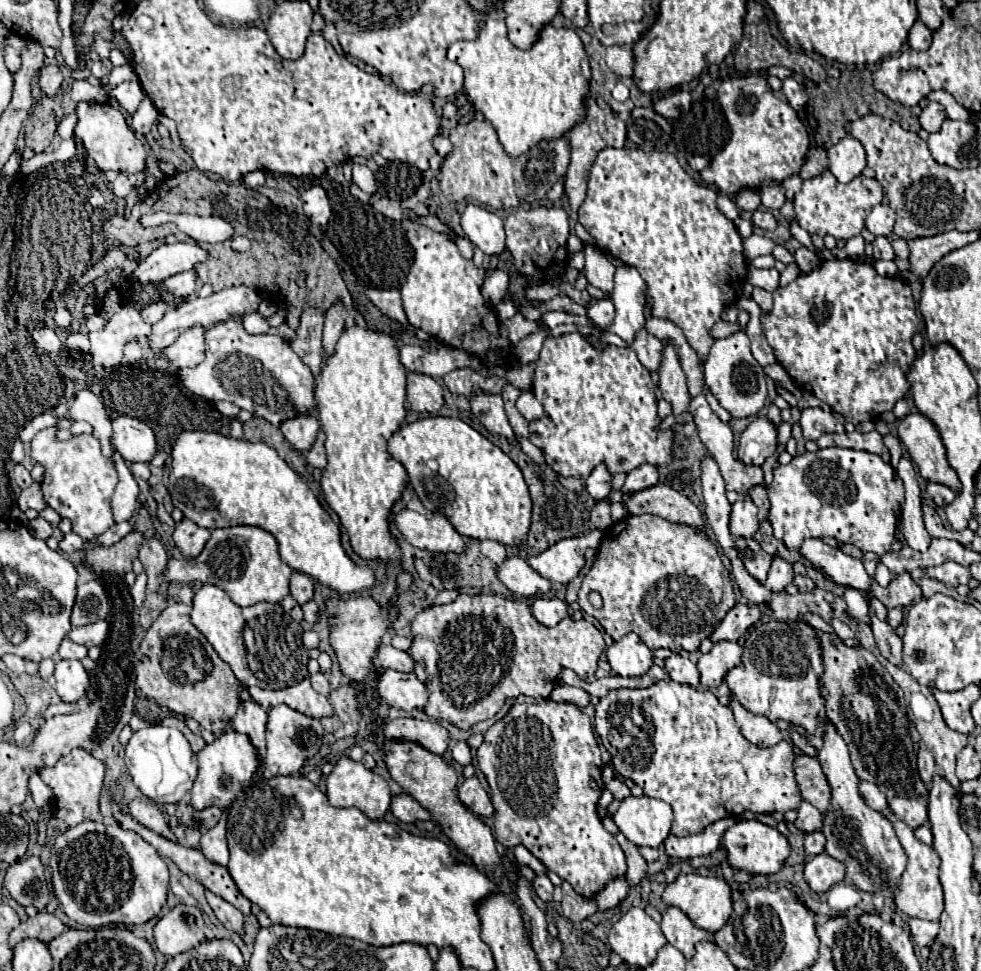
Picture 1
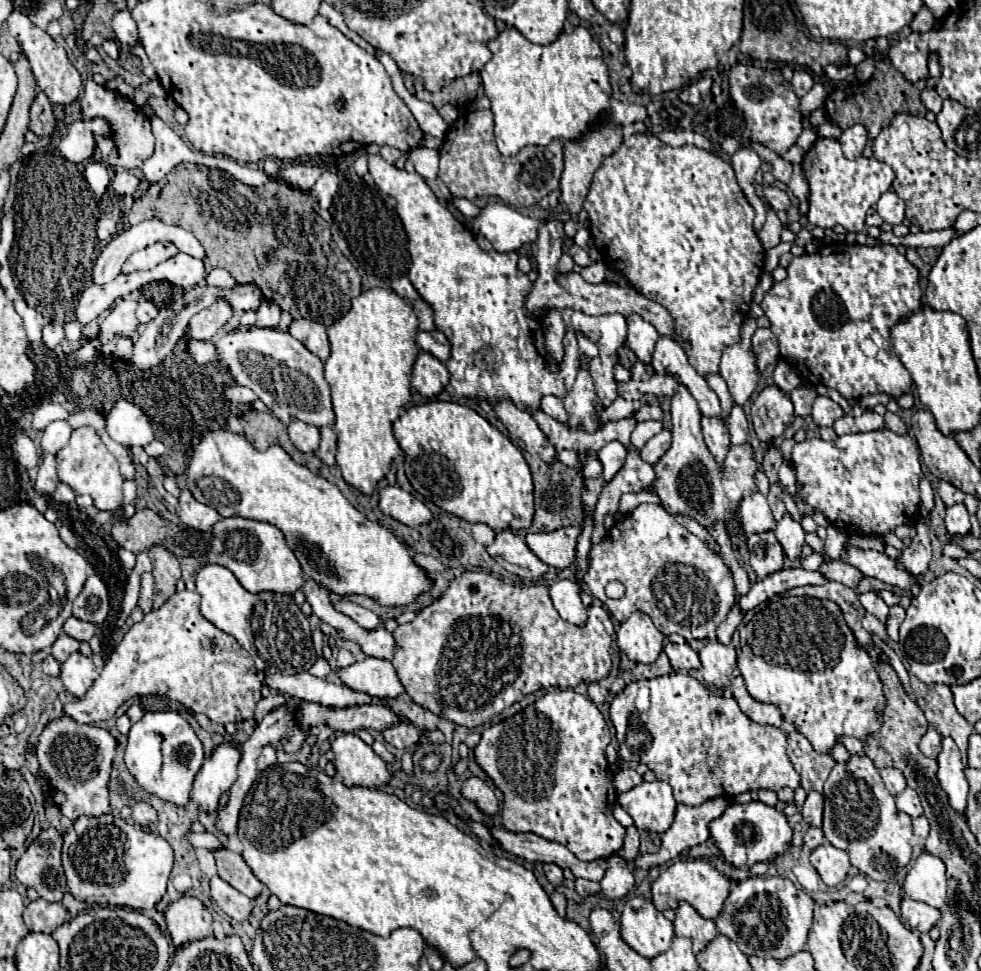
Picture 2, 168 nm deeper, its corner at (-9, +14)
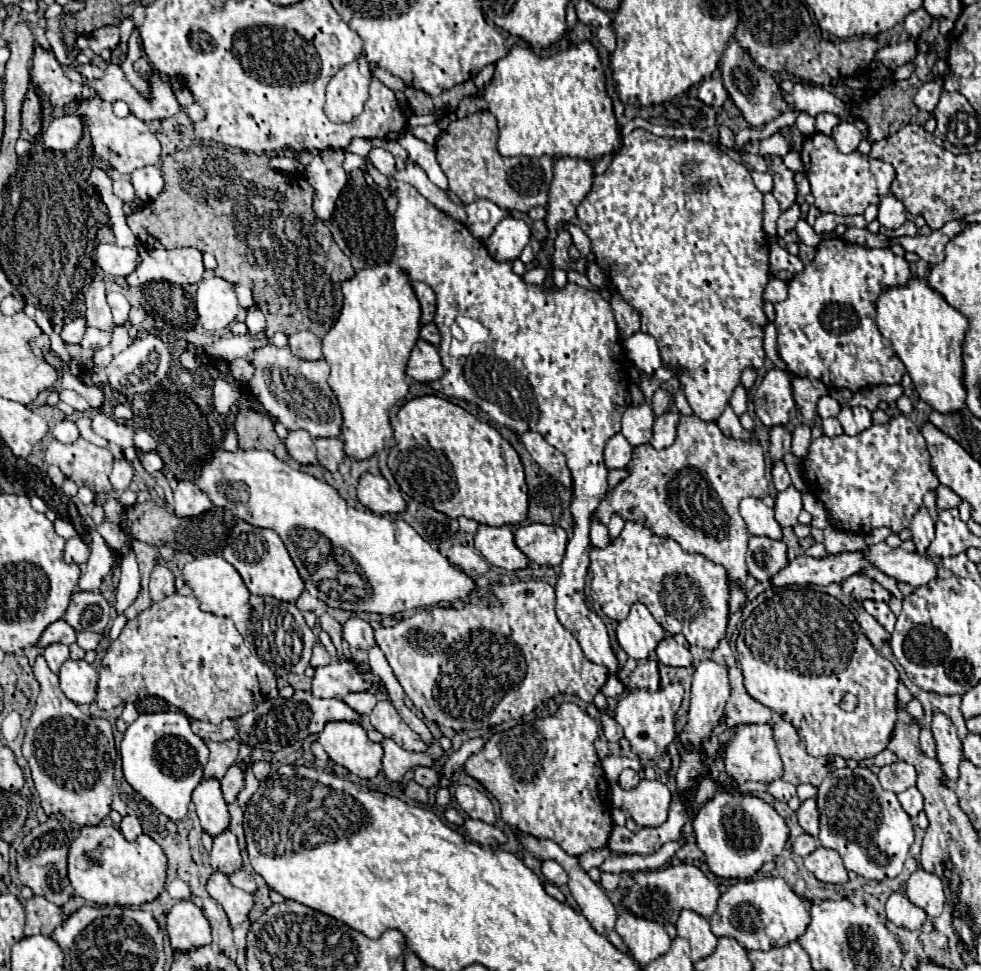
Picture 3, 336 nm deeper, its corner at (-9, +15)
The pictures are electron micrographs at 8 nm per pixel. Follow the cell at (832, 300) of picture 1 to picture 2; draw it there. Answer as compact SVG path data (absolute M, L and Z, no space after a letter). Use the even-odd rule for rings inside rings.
M840 243L834 247L822 247L814 255L794 257L788 265L788 277L774 283L772 289L762 299L762 309L770 319L770 329L778 339L780 357L790 363L804 381L814 385L826 385L838 389L846 399L858 399L870 393L888 393L900 397L910 391L912 377L904 369L902 361L894 355L888 331L890 327L910 313L920 309L920 285L918 269L898 253L894 245L852 245ZM872 339L878 345L876 357L866 357L860 349L860 341Z

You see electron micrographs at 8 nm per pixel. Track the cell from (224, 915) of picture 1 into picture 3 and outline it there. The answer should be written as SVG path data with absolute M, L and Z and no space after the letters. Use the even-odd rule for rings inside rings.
M214 872L210 878L208 878L208 894L224 908L224 912L228 914L228 920L230 920L230 926L238 926L240 922L244 922L248 918L248 912L250 908L254 906L254 900L252 900L252 894L232 886L226 878L226 874L222 872Z

